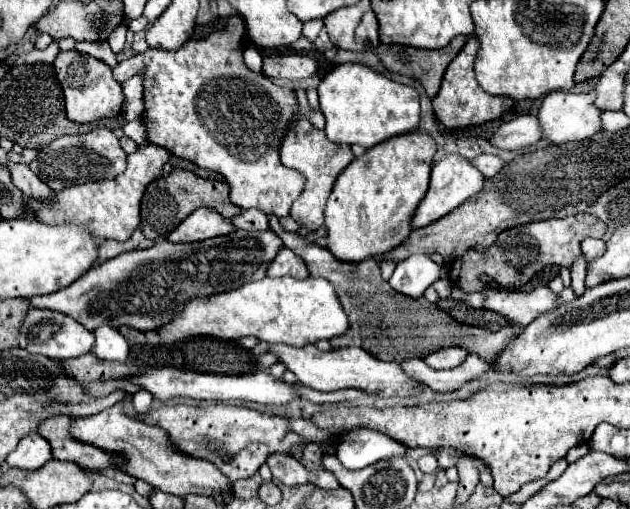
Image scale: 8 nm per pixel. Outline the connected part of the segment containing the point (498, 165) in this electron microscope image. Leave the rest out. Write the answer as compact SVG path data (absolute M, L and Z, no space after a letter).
M480 154L478 158L472 160L472 164L482 172L484 178L494 178L502 168L504 168L504 160L500 160L498 156L492 154Z

